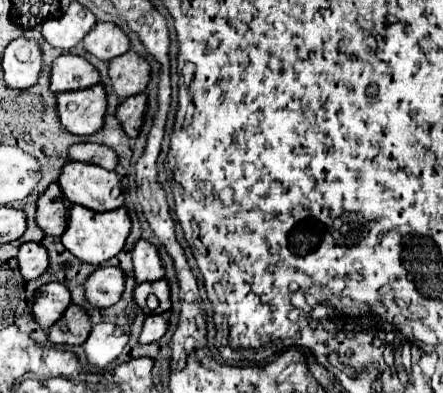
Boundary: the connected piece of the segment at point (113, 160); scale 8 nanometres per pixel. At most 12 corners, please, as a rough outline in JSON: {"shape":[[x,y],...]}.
{"shape":[[77,143],[69,149],[73,161],[115,169],[119,157],[111,147]]}

